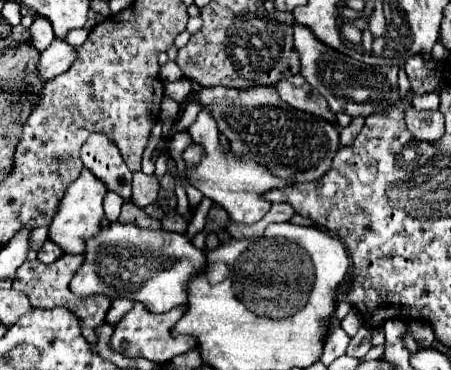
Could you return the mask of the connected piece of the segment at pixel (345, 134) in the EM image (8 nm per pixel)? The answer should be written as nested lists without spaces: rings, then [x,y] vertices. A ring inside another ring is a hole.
[[[354,117],[352,123],[340,131],[340,145],[342,145],[342,147],[344,147],[344,145],[352,145],[354,137],[356,137],[356,135],[362,131],[362,127],[364,127],[364,121],[366,121],[364,117]]]

